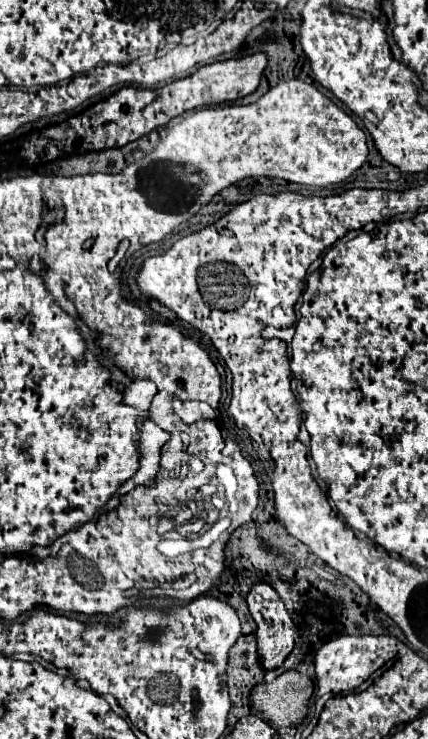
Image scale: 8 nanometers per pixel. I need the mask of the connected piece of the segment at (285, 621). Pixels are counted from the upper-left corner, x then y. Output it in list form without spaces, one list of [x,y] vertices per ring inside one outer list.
[[[267,583],[255,585],[251,589],[251,593],[247,595],[247,603],[249,603],[251,617],[257,623],[257,653],[259,653],[259,659],[261,659],[265,669],[275,669],[275,667],[279,667],[285,661],[285,657],[293,649],[293,643],[295,643],[295,623],[291,621],[287,609],[283,607],[281,597]]]

